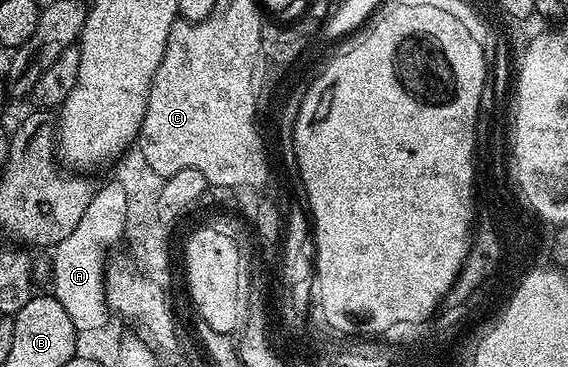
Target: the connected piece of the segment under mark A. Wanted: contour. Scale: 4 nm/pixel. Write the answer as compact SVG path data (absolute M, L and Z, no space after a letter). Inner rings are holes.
M115 181L100 186L93 192L90 205L74 231L53 248L53 296L66 308L77 331L101 327L110 321L110 310L105 299L104 248L123 240L127 201L124 190Z

